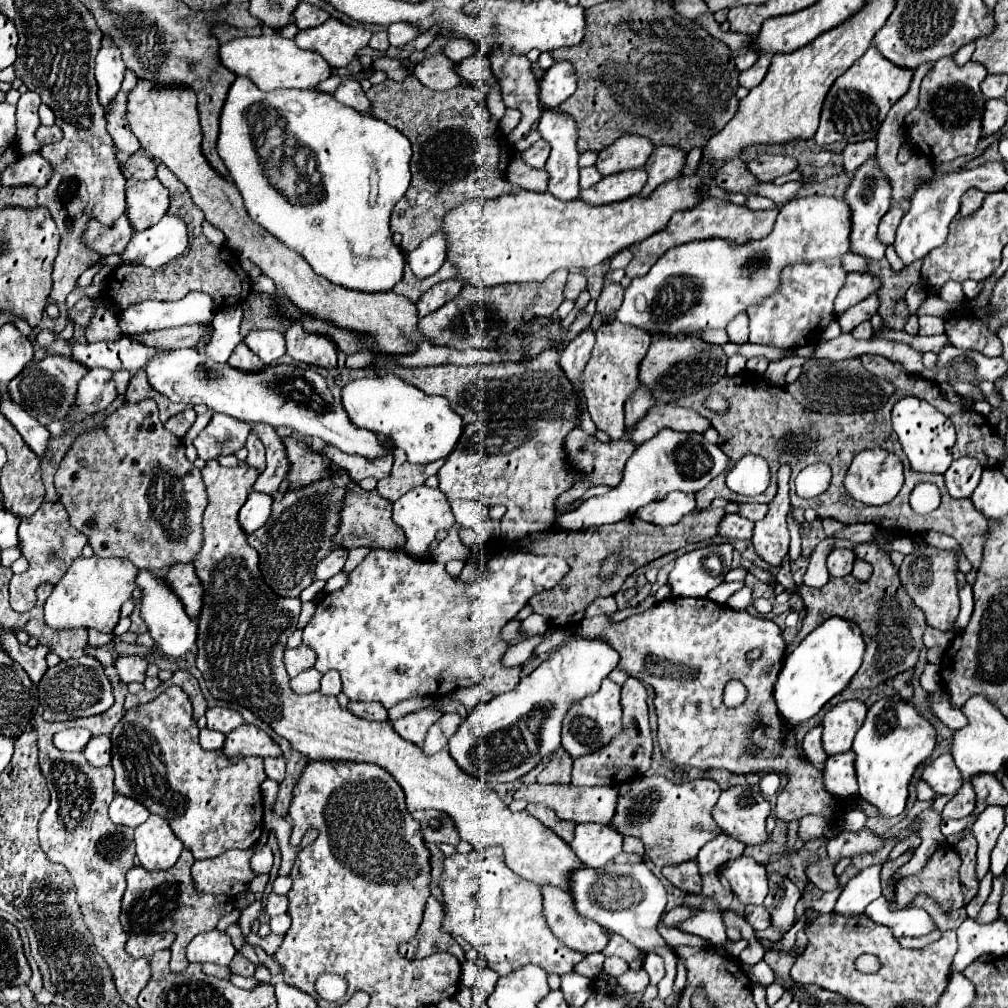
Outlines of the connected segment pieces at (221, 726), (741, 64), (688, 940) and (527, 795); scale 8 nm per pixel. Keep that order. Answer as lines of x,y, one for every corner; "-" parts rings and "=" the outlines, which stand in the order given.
209,708
205,716
207,716
207,726
211,730
219,730
223,734
229,734
231,730
235,730
237,726
243,724
241,714
231,708
=
745,52
745,54
741,54
741,56
737,56
735,58
735,68
739,70
739,72
743,72
743,70
747,70
747,68
751,68
753,66
753,62
759,58
759,54
757,52
=
662,920
659,921
657,929
671,948
676,948
678,946
705,948
707,944
708,946
711,945
710,942
703,940
703,938
691,934
685,934
676,928
667,927
663,924
=
527,784
521,786
515,792
517,800
527,800
527,802
541,802
547,808
551,808
559,818
571,820
571,822
597,822
597,824
607,824
613,814
615,814
615,804
617,804
617,788
609,786
591,786
591,788
577,788
573,784
567,786
545,786
545,784

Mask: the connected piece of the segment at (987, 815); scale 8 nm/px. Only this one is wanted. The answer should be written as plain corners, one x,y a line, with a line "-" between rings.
989,806
985,808
975,824
973,824
973,836
979,842
979,850
977,850
977,880
983,880
983,876
989,872
989,856
991,850
997,844
999,834
1005,828
1005,808
1003,806

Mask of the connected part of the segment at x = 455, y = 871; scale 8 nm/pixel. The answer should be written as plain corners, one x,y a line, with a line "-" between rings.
499,846
469,854
455,852
445,858
439,888
443,892
443,924
441,930
451,936
461,936
479,954
485,954
489,968
499,976
509,974
525,964
535,964
549,974
565,974
575,968
585,954
571,950
549,930
543,916
543,900
539,886
519,878
503,862

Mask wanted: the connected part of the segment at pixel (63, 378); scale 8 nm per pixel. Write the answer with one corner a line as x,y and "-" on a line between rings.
47,356
41,362
31,362
19,378
13,378
13,382
7,386
9,398
25,408
33,418
37,418
43,426
47,426
51,420
61,420
75,398
75,386
79,384
79,378
87,372
85,366
77,364
71,358
65,356

